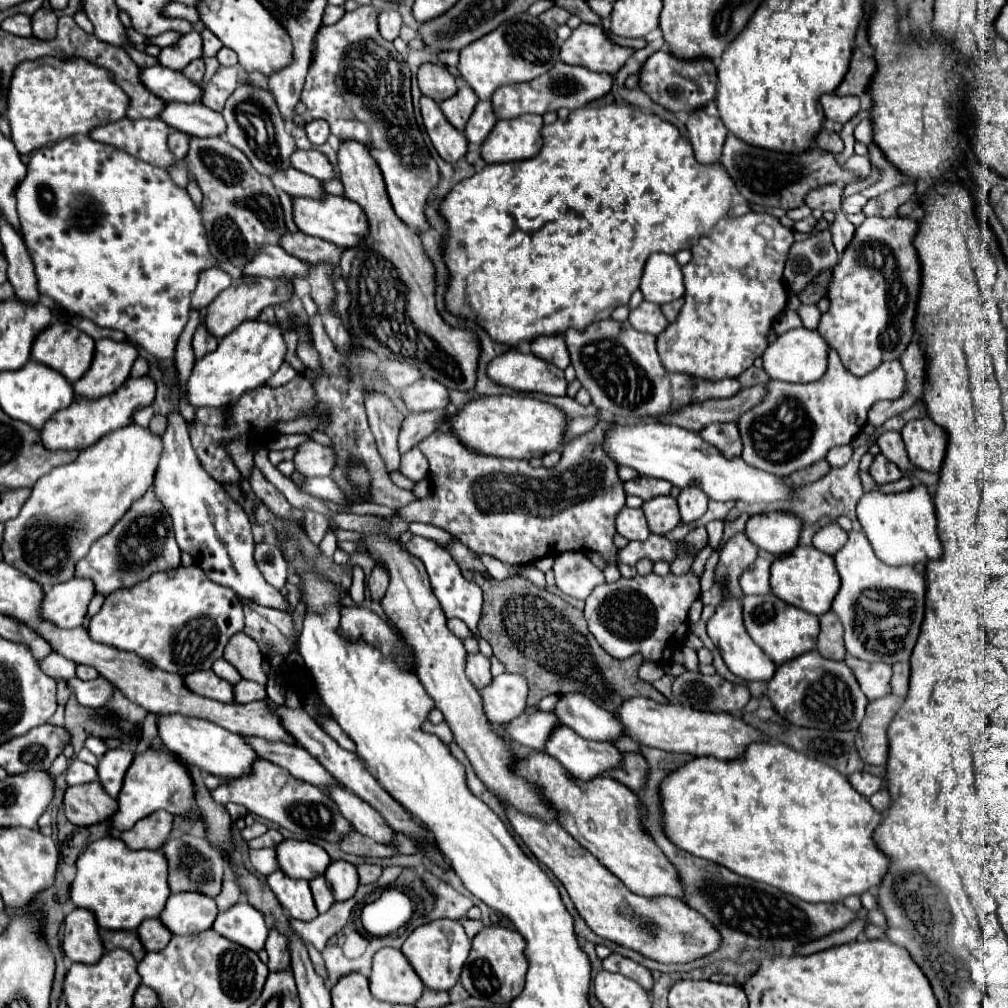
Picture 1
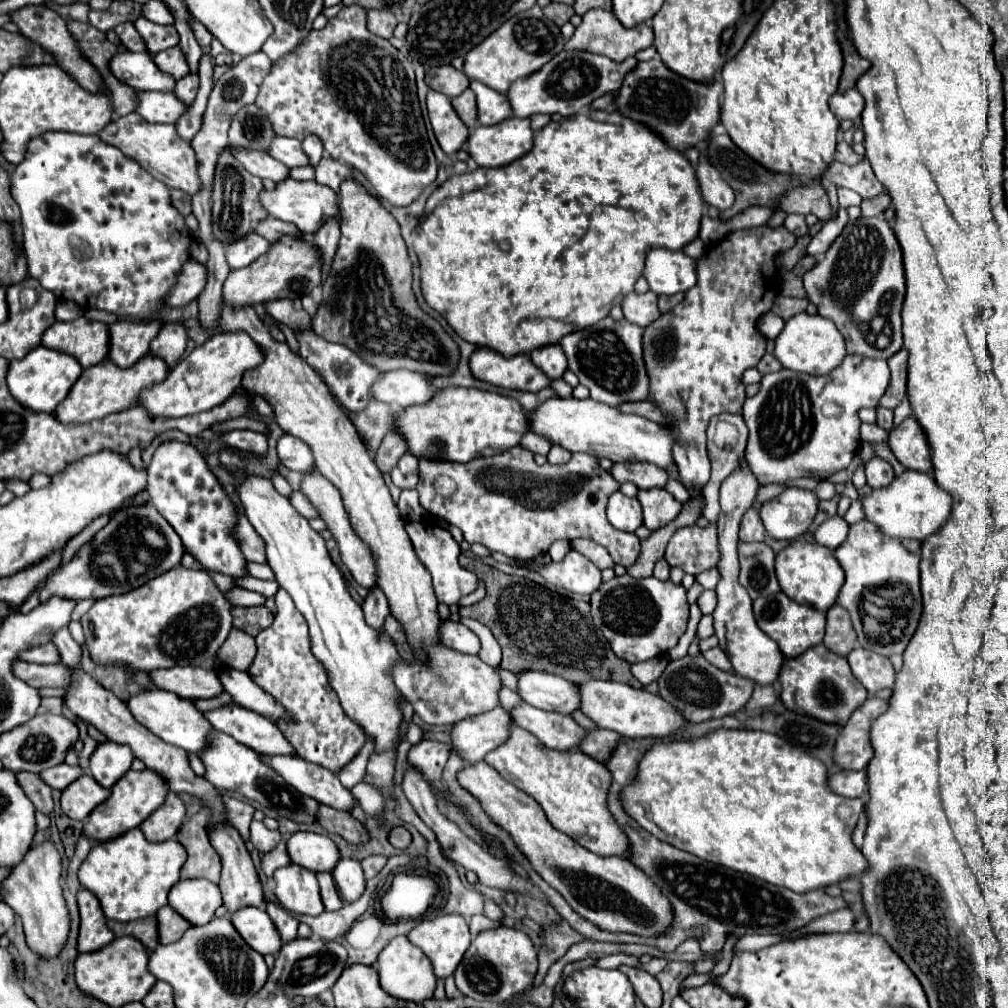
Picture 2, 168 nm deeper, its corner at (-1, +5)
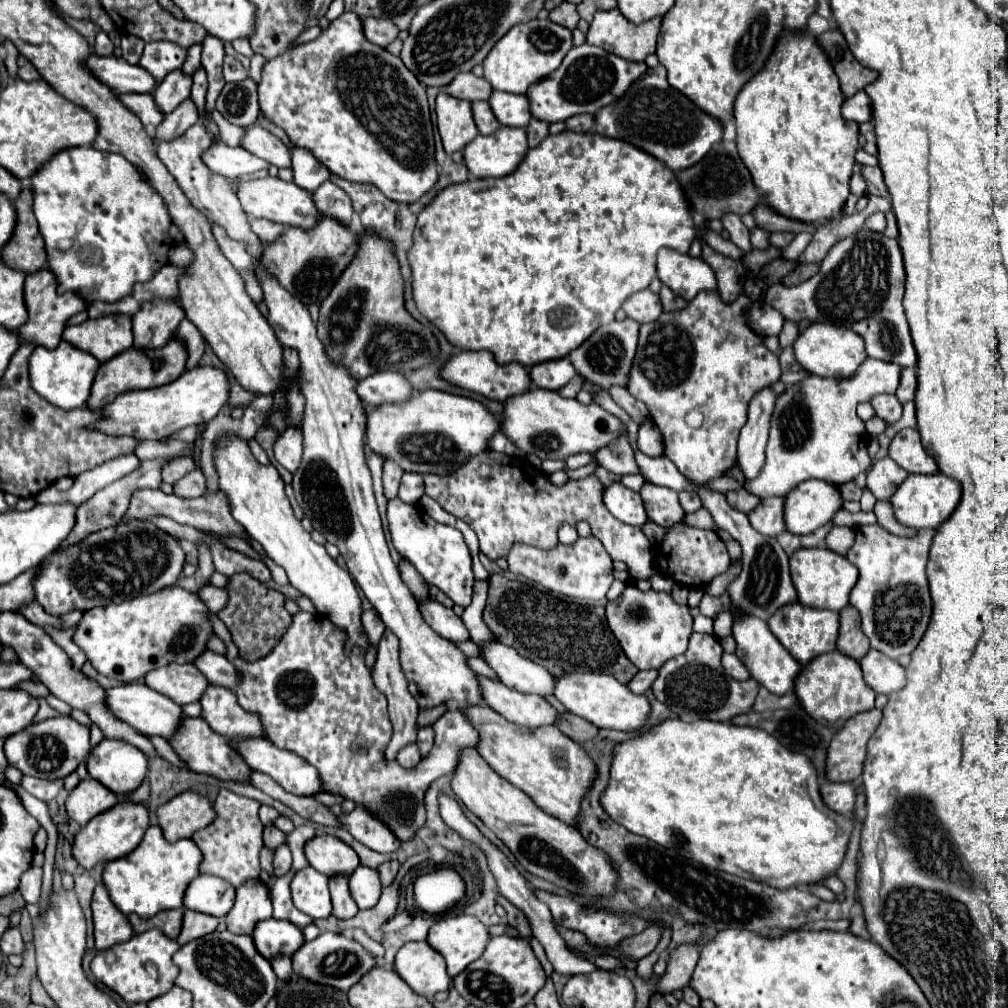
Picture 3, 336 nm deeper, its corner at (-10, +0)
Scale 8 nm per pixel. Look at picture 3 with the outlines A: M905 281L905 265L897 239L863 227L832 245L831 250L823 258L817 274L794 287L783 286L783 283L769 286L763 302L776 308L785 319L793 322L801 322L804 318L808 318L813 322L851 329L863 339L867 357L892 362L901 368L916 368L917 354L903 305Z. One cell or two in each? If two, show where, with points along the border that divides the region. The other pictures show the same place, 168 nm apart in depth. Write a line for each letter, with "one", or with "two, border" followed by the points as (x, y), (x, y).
A: one

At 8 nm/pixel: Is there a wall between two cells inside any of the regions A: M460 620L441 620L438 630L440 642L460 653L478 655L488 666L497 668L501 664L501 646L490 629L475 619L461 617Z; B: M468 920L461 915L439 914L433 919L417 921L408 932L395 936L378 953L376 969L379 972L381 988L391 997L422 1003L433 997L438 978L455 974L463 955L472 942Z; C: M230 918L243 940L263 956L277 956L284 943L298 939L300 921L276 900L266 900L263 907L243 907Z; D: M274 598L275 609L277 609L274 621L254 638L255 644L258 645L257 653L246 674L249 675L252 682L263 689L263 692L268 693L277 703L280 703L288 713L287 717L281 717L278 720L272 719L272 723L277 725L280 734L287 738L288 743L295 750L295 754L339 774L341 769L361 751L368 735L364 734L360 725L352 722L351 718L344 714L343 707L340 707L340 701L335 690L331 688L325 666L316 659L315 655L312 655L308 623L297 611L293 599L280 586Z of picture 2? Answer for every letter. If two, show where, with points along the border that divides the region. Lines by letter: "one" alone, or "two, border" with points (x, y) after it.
A: two, border (460, 622), (478, 638), (480, 642), (478, 654)
B: two, border (406, 934), (430, 961), (431, 969), (437, 978)
C: two, border (263, 907), (276, 927), (283, 943)
D: one

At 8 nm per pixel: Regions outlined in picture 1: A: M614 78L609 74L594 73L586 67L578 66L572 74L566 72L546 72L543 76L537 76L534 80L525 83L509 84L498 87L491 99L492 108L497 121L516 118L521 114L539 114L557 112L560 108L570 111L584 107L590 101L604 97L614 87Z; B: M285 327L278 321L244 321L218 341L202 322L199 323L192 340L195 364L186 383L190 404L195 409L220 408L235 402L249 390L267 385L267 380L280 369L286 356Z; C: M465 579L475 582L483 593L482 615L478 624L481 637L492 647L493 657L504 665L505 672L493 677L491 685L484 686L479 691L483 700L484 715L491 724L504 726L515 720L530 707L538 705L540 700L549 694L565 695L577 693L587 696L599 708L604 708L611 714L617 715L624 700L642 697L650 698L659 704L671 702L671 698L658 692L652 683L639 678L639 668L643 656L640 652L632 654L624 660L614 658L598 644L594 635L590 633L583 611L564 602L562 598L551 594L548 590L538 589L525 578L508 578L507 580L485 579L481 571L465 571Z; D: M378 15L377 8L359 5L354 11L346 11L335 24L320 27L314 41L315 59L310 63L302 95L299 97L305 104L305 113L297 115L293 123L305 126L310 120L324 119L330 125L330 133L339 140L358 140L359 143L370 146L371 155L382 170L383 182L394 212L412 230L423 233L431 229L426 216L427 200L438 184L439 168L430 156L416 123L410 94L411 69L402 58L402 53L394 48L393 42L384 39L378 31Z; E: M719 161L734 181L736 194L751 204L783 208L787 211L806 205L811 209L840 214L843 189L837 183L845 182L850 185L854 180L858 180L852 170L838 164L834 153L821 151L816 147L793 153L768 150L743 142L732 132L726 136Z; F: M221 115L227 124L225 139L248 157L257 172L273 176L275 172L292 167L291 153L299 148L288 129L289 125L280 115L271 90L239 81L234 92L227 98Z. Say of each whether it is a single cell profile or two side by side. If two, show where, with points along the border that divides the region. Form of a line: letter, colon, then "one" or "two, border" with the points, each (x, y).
A: one
B: two, border (218, 341), (214, 349), (195, 361)
C: two, border (505, 672), (521, 674), (526, 679), (528, 685), (526, 704), (528, 707)
D: one
E: two, border (836, 183), (825, 183), (812, 189), (805, 196), (805, 204)
F: one

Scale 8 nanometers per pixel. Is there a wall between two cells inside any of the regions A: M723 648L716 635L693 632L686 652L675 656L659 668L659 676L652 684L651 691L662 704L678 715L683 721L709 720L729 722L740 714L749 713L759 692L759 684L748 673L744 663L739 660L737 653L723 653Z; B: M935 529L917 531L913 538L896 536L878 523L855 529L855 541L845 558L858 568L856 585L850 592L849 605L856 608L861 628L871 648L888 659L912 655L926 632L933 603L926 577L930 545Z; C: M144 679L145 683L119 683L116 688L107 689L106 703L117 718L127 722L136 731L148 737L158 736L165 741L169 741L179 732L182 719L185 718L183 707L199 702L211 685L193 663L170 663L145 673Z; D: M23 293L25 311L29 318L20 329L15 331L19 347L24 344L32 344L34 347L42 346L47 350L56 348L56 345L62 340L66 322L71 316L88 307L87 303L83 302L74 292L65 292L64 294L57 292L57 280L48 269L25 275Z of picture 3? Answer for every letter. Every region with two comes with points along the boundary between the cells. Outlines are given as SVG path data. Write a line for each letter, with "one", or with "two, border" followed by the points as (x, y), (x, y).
A: two, border (722, 652), (720, 662), (723, 670), (728, 675), (737, 680), (744, 680), (750, 677)
B: one
C: two, border (144, 684), (159, 693), (171, 697), (182, 707)
D: one

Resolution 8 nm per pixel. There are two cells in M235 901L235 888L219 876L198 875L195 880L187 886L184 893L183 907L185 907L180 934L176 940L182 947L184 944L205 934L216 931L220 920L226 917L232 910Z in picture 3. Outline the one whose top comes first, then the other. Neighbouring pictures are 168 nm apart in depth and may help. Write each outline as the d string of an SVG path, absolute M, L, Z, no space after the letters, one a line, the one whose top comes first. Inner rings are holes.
M198 875L187 886L183 907L222 920L232 910L235 888L219 876Z
M185 909L180 934L176 942L182 947L196 938L211 934L216 931L219 921L215 916L207 916L200 912Z

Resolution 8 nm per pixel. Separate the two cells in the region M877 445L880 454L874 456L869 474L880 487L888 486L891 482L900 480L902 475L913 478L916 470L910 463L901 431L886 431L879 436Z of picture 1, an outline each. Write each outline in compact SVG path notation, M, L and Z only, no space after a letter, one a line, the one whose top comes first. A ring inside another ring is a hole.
M901 431L882 433L877 440L877 445L880 448L880 453L894 462L903 475L913 478L918 468L915 468L914 464L910 463Z
M882 453L874 456L872 465L869 467L869 472L874 482L880 487L884 487L883 484L888 486L891 482L900 480L903 475L898 466L890 461L887 456L882 455Z

